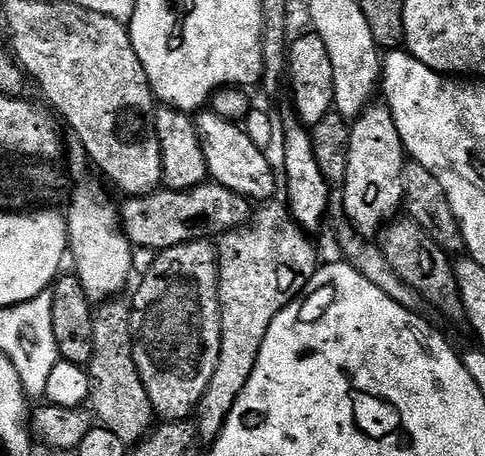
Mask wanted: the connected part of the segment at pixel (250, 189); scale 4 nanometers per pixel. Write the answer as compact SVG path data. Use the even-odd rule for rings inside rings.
M205 110L196 117L197 133L207 158L209 175L227 190L245 197L250 202L269 202L277 192L277 180L273 177L273 168L269 165L266 153L255 146L241 124L232 124L219 118L211 110Z

